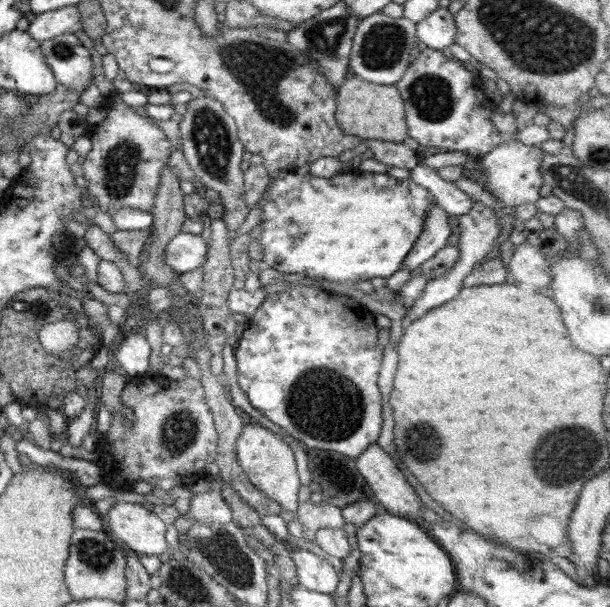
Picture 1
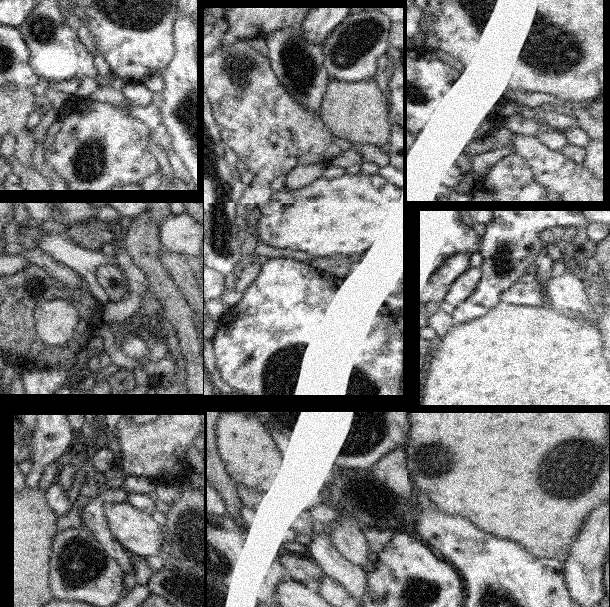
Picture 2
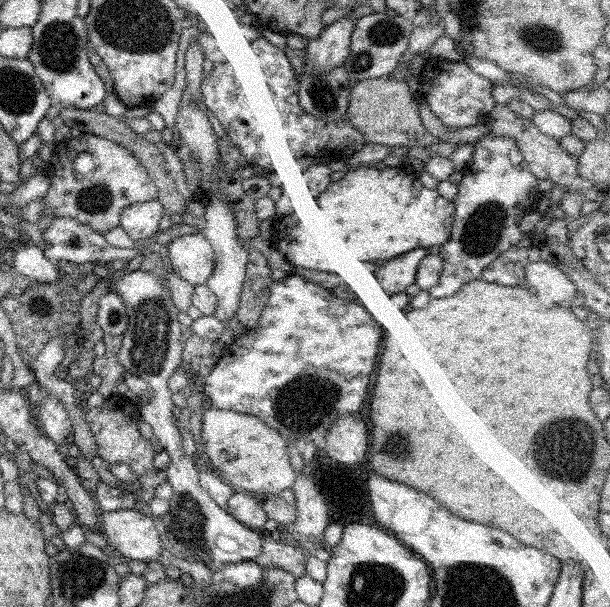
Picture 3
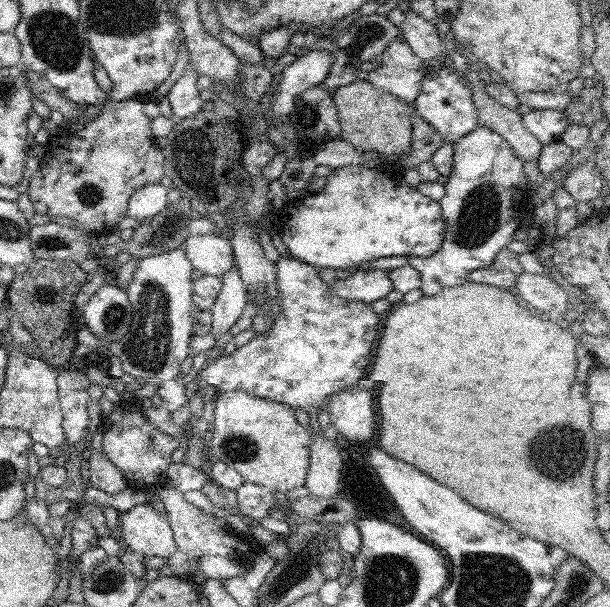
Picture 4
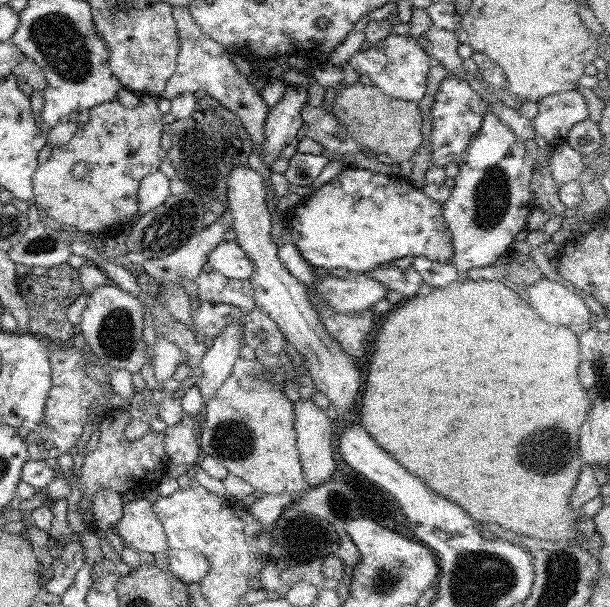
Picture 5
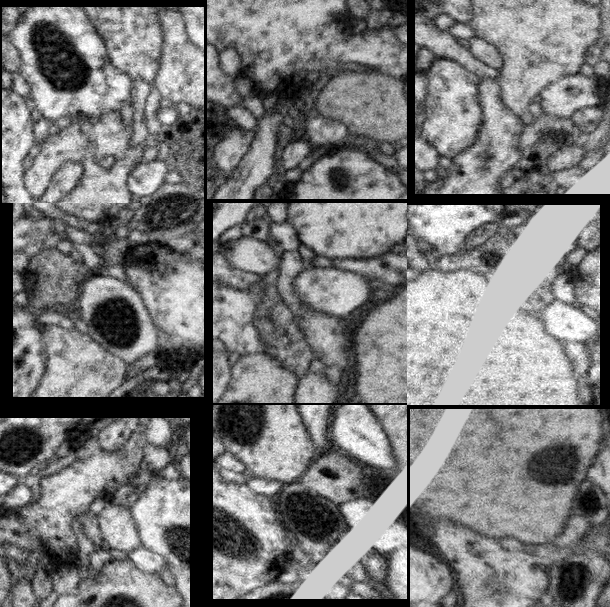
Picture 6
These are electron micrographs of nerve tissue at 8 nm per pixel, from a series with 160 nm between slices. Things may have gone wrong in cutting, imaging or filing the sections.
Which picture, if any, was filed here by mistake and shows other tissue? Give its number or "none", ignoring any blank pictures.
none

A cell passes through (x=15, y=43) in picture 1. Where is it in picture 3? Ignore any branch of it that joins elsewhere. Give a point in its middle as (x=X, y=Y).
(x=17, y=99)

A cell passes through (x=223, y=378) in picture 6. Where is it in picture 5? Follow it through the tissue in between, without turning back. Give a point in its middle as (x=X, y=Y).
(x=216, y=365)

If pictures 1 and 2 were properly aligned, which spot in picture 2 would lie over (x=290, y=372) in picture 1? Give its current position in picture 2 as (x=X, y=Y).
(x=270, y=354)

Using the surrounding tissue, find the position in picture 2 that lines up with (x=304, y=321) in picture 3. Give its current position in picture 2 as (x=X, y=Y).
(x=296, y=296)

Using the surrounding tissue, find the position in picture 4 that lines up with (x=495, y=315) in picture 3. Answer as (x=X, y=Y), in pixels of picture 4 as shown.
(x=481, y=318)

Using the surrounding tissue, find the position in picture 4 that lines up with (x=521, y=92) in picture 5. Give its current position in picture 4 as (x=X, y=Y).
(x=513, y=91)

